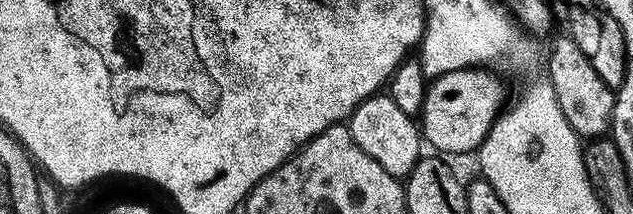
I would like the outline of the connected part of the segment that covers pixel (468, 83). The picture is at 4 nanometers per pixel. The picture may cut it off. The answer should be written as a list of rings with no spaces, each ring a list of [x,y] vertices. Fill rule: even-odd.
[[[456,68],[453,70],[443,71],[441,74],[429,81],[428,87],[426,89],[426,97],[424,98],[424,106],[422,107],[422,115],[420,117],[420,131],[422,133],[422,139],[427,145],[430,144],[435,153],[447,154],[446,152],[451,152],[452,155],[458,156],[461,152],[470,152],[470,154],[477,153],[478,147],[484,142],[484,138],[492,130],[494,121],[498,119],[500,113],[503,111],[504,105],[507,103],[506,92],[502,89],[502,84],[497,80],[499,77],[495,75],[493,71],[487,70],[485,68]]]

